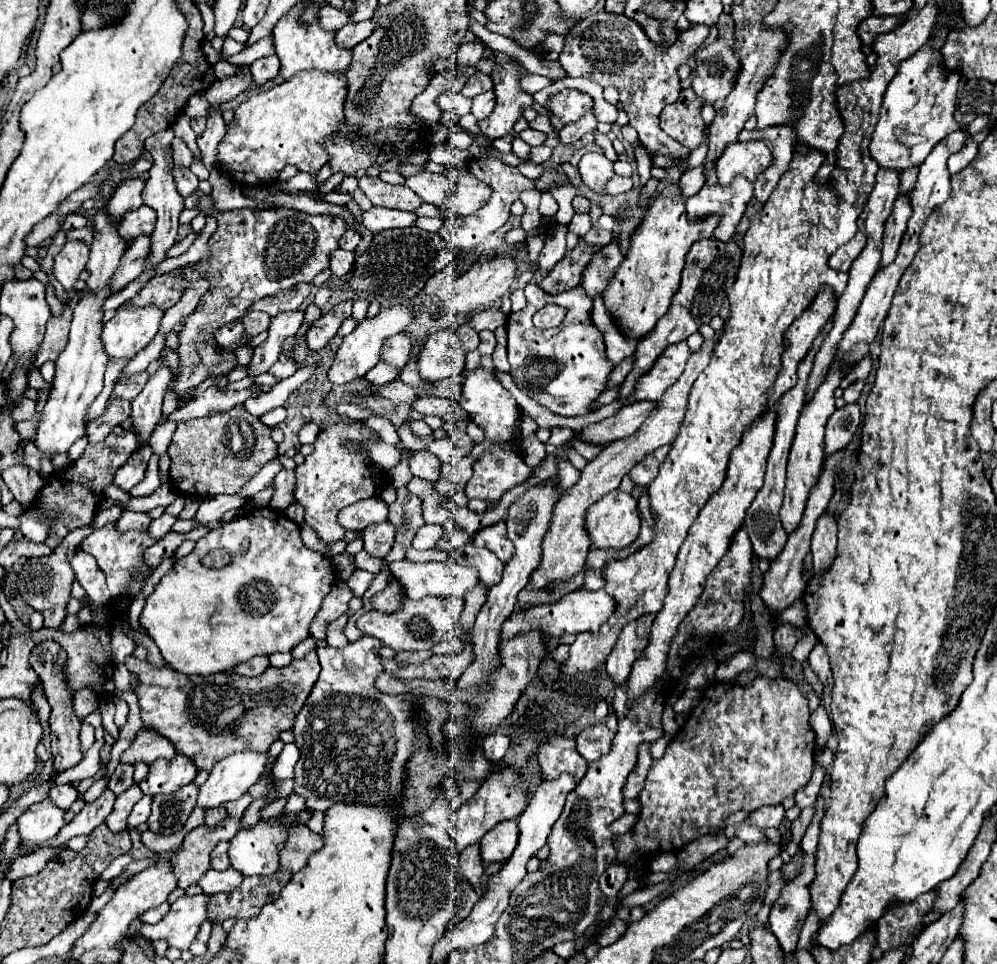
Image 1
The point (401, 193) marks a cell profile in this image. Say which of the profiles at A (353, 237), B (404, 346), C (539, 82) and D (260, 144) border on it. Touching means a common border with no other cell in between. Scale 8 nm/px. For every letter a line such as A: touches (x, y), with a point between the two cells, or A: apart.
A: apart
B: apart
C: apart
D: apart

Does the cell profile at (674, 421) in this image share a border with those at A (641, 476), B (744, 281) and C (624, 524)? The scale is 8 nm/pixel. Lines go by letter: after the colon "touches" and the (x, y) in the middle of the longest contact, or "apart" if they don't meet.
A: touches (646, 456)
B: touches (692, 385)
C: touches (588, 509)

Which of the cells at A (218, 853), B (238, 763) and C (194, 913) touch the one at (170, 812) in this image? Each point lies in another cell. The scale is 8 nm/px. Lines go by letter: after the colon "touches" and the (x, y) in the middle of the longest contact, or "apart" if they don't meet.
A: apart
B: touches (195, 796)
C: apart

